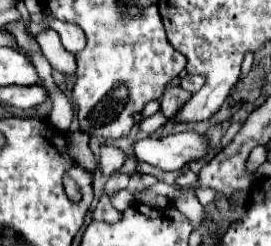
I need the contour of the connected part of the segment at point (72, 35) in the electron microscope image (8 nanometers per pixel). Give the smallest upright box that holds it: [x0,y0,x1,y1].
[49,21,87,55]

